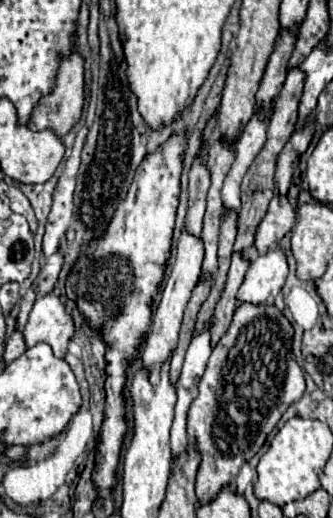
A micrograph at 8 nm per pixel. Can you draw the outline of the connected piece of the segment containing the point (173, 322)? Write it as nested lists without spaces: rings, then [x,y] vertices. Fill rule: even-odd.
[[[182,229],[180,237],[178,237],[178,245],[176,245],[176,265],[170,273],[168,283],[164,285],[162,291],[162,299],[158,303],[158,309],[152,317],[152,333],[146,341],[146,349],[144,349],[144,365],[150,369],[150,381],[158,383],[158,369],[160,365],[170,357],[170,353],[174,351],[176,343],[178,343],[178,333],[180,333],[180,323],[182,323],[182,313],[186,309],[186,303],[190,299],[192,289],[196,287],[198,279],[200,279],[200,271],[202,271],[202,259],[204,259],[204,243],[202,237],[188,233],[186,229]]]

